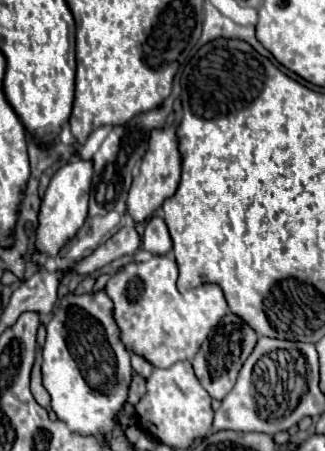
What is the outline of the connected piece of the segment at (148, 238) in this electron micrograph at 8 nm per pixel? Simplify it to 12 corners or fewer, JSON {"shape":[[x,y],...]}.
{"shape":[[161,217],[145,225],[143,247],[153,255],[171,253],[171,237]]}

